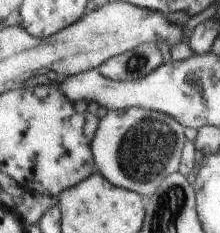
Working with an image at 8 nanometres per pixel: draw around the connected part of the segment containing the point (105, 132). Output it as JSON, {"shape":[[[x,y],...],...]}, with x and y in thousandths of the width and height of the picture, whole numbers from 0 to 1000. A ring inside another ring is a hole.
{"shape":[[[618,459],[491,472],[455,519],[418,644],[459,751],[514,794],[618,820],[668,858],[768,747],[814,734],[850,605],[841,541],[786,498]]]}

